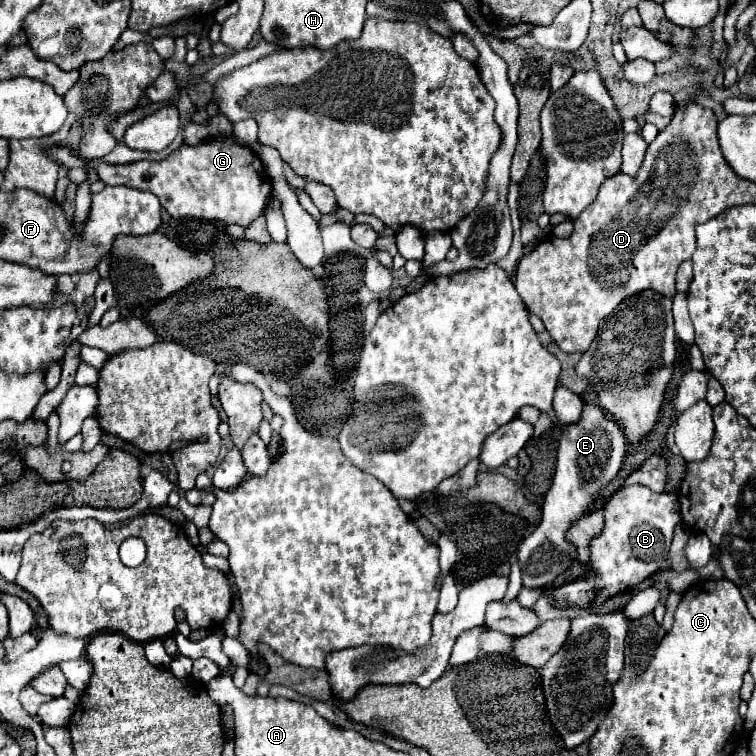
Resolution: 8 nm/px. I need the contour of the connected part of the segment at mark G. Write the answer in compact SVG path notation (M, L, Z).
M234 137L212 139L198 143L194 147L182 145L172 151L164 161L138 161L128 165L110 165L106 161L80 161L68 147L56 147L50 151L60 165L70 169L94 165L100 179L106 185L126 185L140 191L150 191L160 199L160 205L170 213L170 217L196 217L206 221L222 221L226 225L236 223L248 227L256 217L260 217L270 201L272 185L270 177L258 159L258 155L246 147L238 145Z

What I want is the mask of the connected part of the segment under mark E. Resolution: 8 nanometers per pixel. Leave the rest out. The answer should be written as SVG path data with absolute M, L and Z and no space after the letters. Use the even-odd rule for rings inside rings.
M584 403L580 419L562 427L556 473L542 505L542 521L524 537L516 551L524 587L546 587L576 561L574 547L566 541L564 531L570 529L576 519L588 513L588 507L596 495L620 471L626 447L626 435L622 427L600 405L594 403Z

